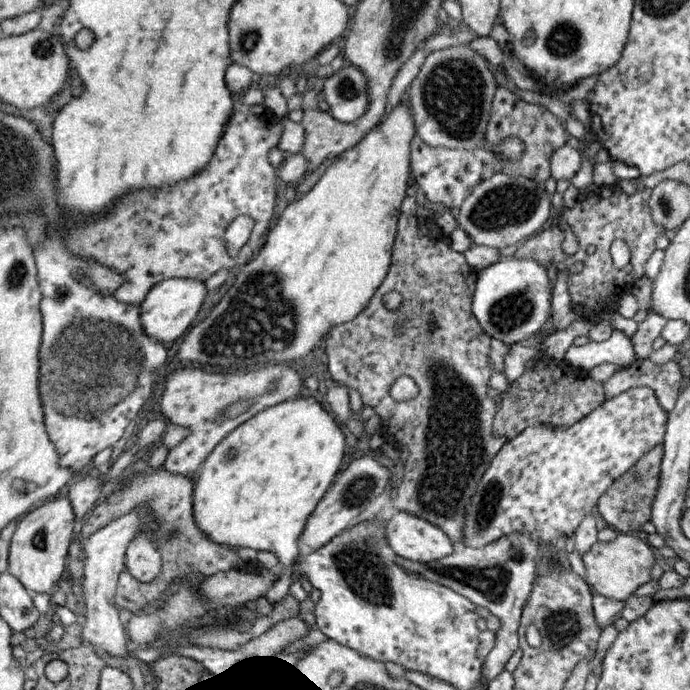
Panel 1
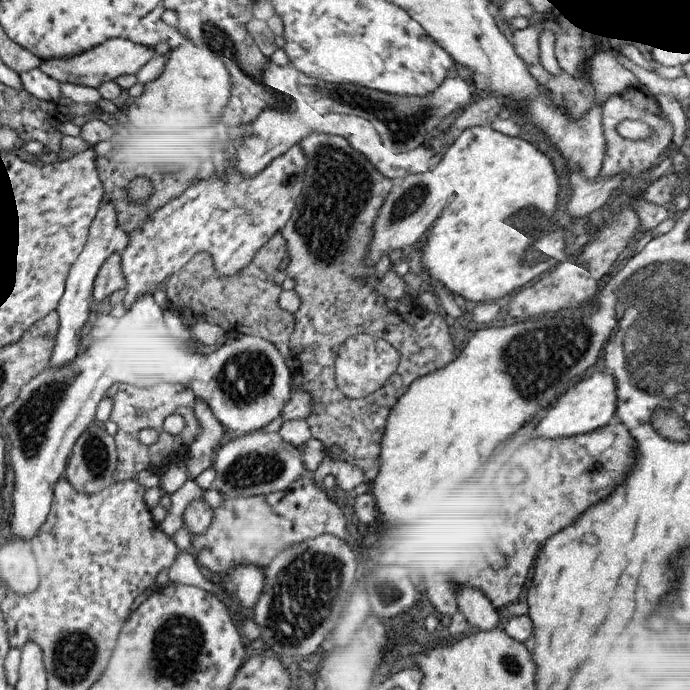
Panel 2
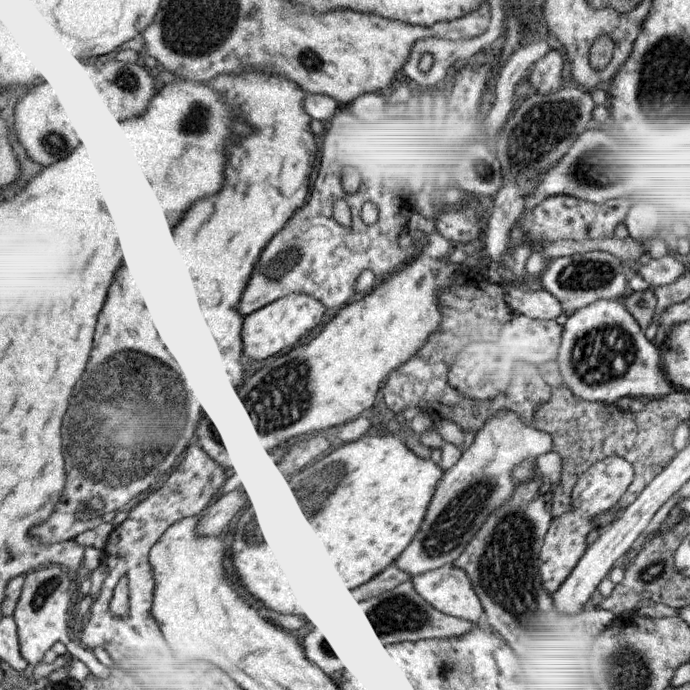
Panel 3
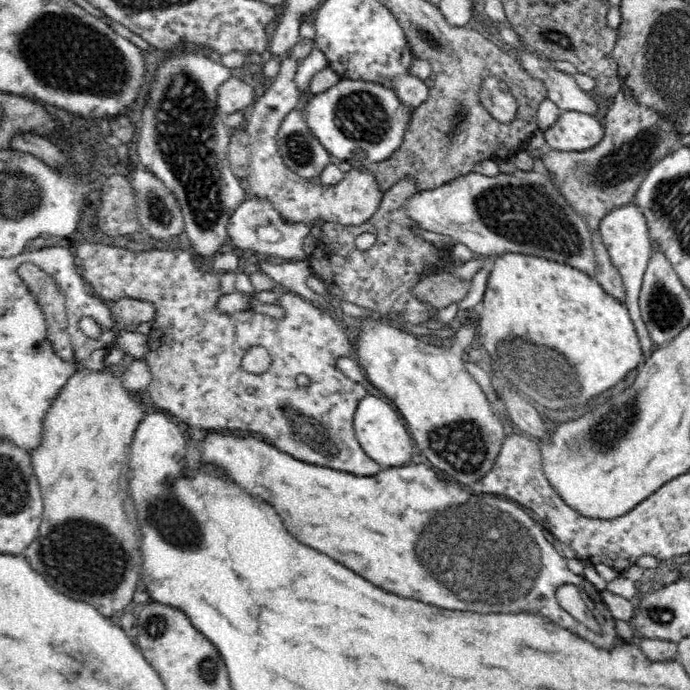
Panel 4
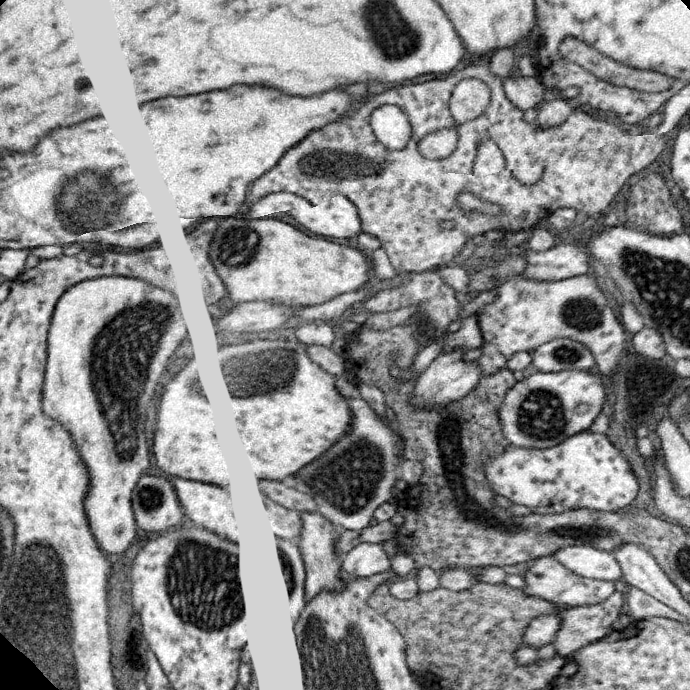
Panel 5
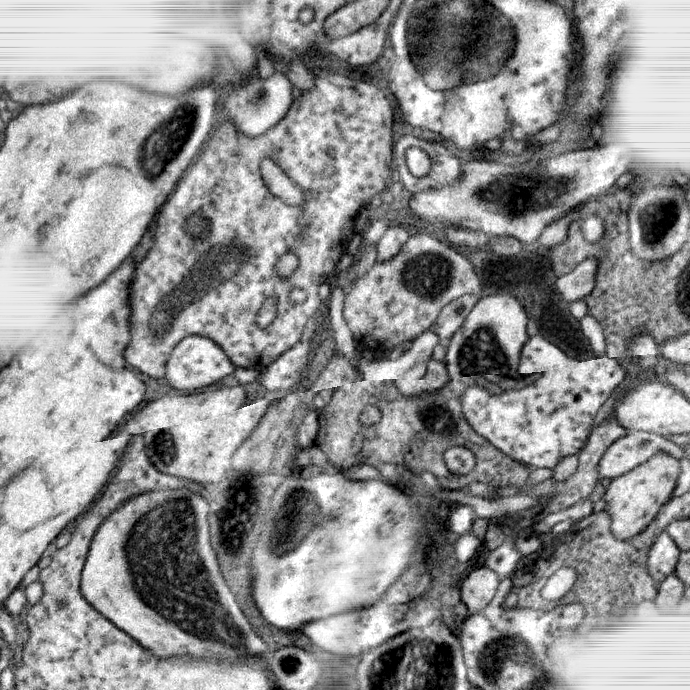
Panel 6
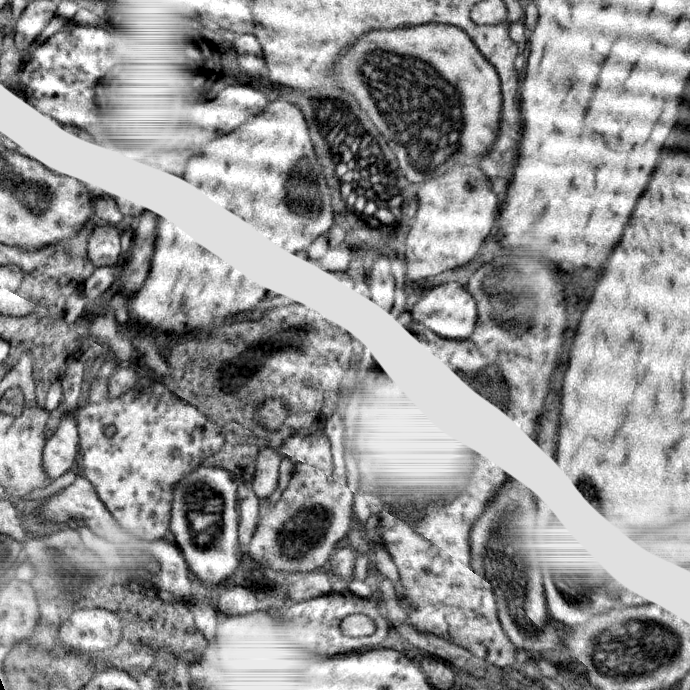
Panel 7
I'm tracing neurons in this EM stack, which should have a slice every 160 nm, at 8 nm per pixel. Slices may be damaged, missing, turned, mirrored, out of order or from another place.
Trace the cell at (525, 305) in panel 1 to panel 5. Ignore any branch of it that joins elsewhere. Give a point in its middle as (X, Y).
(540, 410)

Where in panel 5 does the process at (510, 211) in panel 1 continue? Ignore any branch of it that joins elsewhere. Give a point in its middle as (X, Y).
(563, 354)

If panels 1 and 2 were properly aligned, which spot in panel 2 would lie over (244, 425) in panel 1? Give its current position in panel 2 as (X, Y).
(537, 271)

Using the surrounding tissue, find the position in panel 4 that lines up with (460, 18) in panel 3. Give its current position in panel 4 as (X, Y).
(58, 297)

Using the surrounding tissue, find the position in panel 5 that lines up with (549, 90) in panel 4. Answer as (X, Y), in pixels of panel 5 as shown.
(412, 575)

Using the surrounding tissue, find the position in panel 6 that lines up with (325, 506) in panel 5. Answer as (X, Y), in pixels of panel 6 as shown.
(416, 576)

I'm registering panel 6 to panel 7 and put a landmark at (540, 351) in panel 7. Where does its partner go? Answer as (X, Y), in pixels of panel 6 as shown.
(149, 275)

